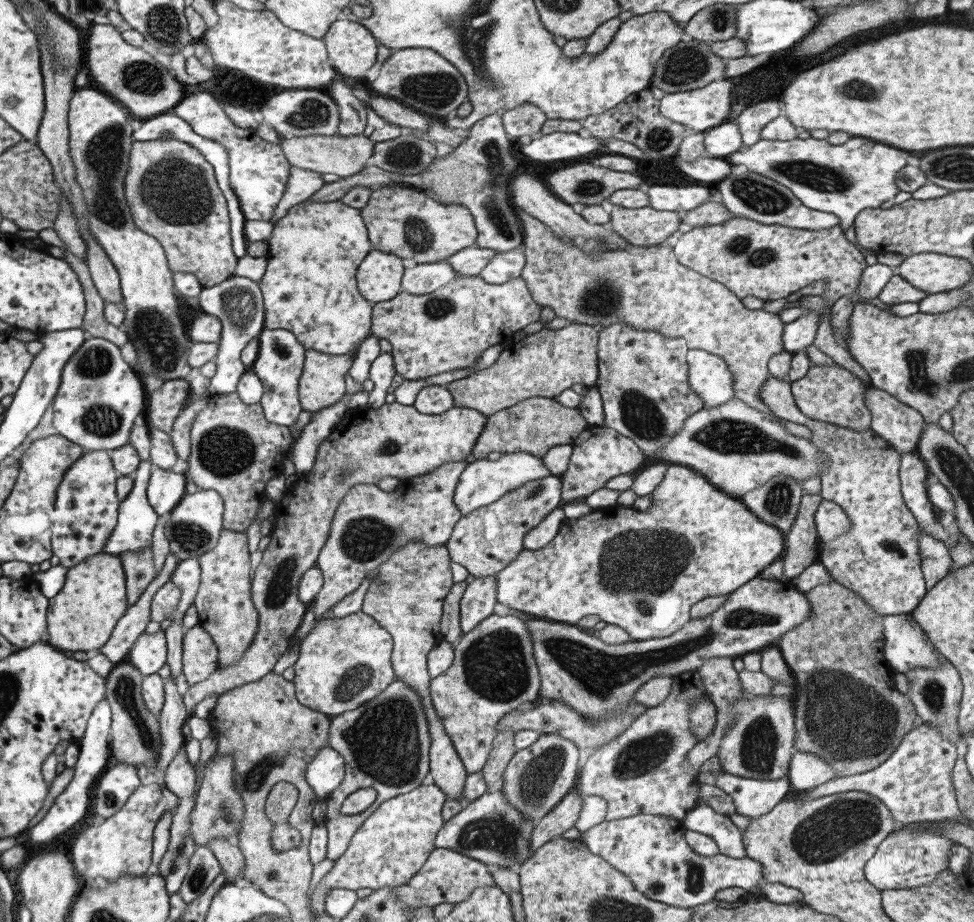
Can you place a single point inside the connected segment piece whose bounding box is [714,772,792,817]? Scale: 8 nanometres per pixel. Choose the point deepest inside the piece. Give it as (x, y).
(751, 798)

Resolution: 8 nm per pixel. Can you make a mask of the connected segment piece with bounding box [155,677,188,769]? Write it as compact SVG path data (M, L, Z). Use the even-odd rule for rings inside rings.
M165 679L163 685L163 705L159 714L158 726L161 735L161 747L157 755L157 769L168 768L178 750L185 744L181 734L181 726L188 718L183 707L182 696L177 693L174 680Z

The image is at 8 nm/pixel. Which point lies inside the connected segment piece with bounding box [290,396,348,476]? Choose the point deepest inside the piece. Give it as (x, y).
(322, 422)

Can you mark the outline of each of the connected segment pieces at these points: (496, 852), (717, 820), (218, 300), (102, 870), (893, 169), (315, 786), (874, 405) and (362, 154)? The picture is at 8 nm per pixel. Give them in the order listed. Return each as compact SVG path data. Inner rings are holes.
M501 788L499 791L485 791L481 796L468 803L443 823L437 831L434 848L453 849L453 852L474 858L486 865L494 864L507 868L515 862L525 862L530 857L529 835L535 820L524 819L505 798Z
M697 805L685 815L682 823L685 830L709 836L719 853L737 859L746 856L741 842L742 832L733 825L728 815L719 814L707 805Z
M232 275L211 288L202 288L198 298L199 310L218 318L222 326L218 349L213 361L215 373L208 380L206 390L211 395L224 395L236 389L239 377L248 370L239 360L243 347L264 329L262 297L257 283L245 277Z
M156 783L139 785L123 806L101 822L90 825L75 838L73 864L77 864L77 874L88 883L97 876L105 881L120 878L122 874L141 876L151 862L153 829L163 813L173 814L177 797L166 787Z
M850 137L847 142L837 145L832 145L827 139L760 138L755 144L741 146L726 156L731 165L746 166L747 170L788 188L803 206L834 214L843 232L853 224L858 212L864 208L877 208L897 194L896 174L907 164L907 158L909 152L861 137Z
M331 747L322 748L307 765L305 780L319 800L325 799L343 781L343 757Z
M871 384L865 386L864 396L871 415L870 429L899 454L915 450L924 425L921 414Z
M335 134L331 136L294 136L293 138L284 138L279 135L276 142L291 166L319 174L335 174L340 178L359 172L367 164L374 145L368 137L362 134L344 137Z

